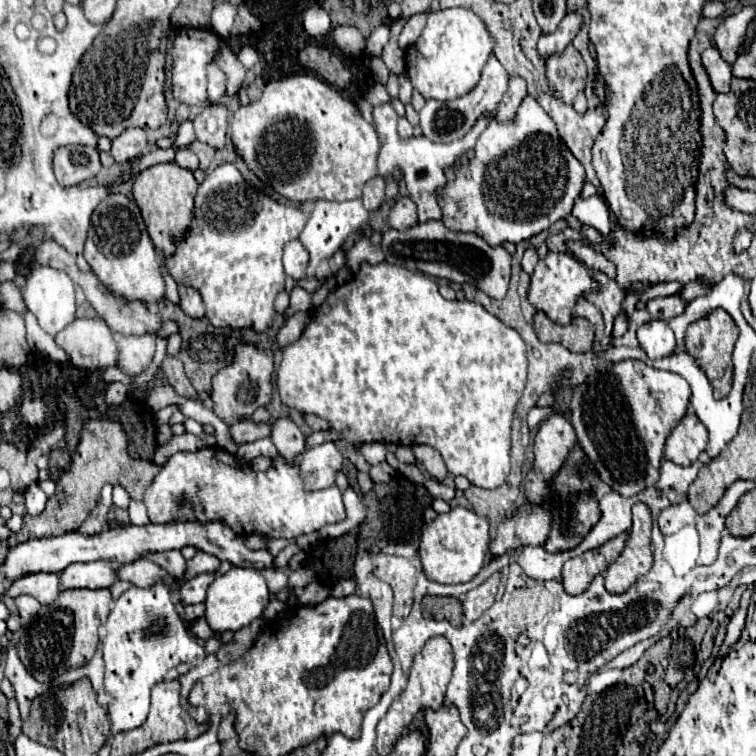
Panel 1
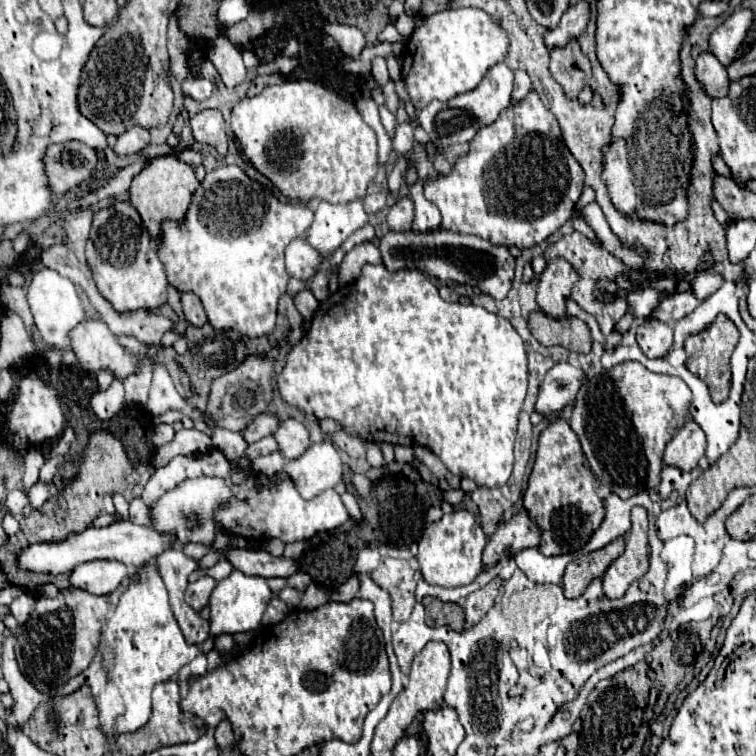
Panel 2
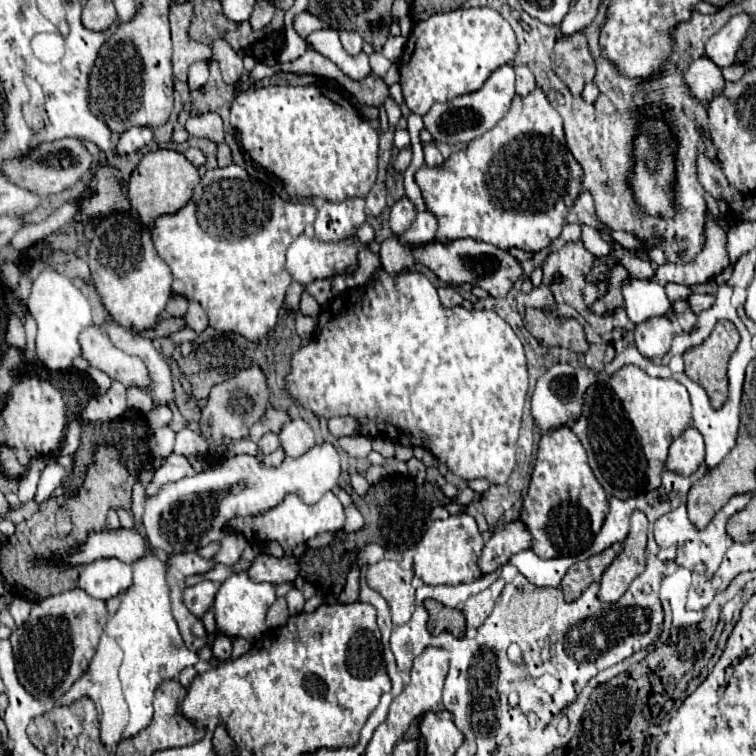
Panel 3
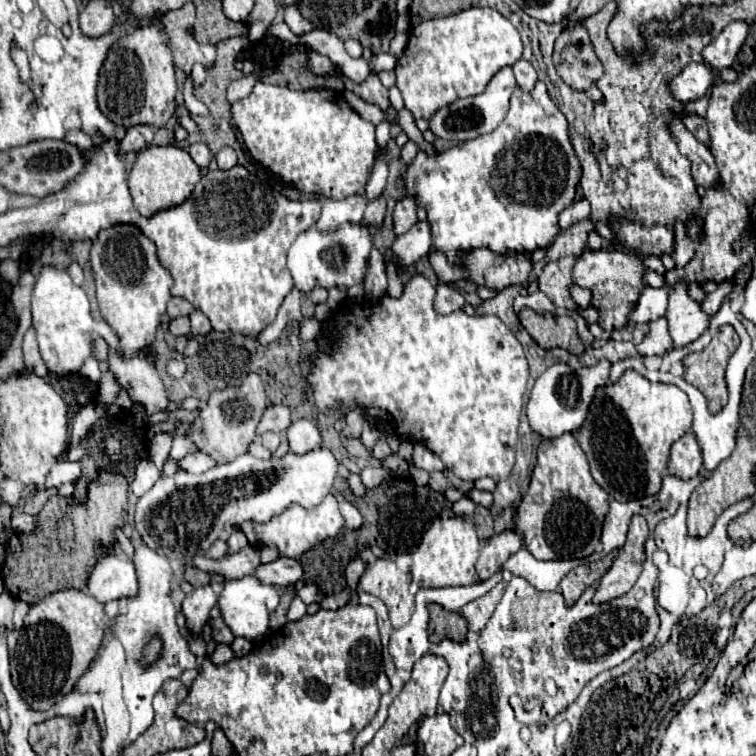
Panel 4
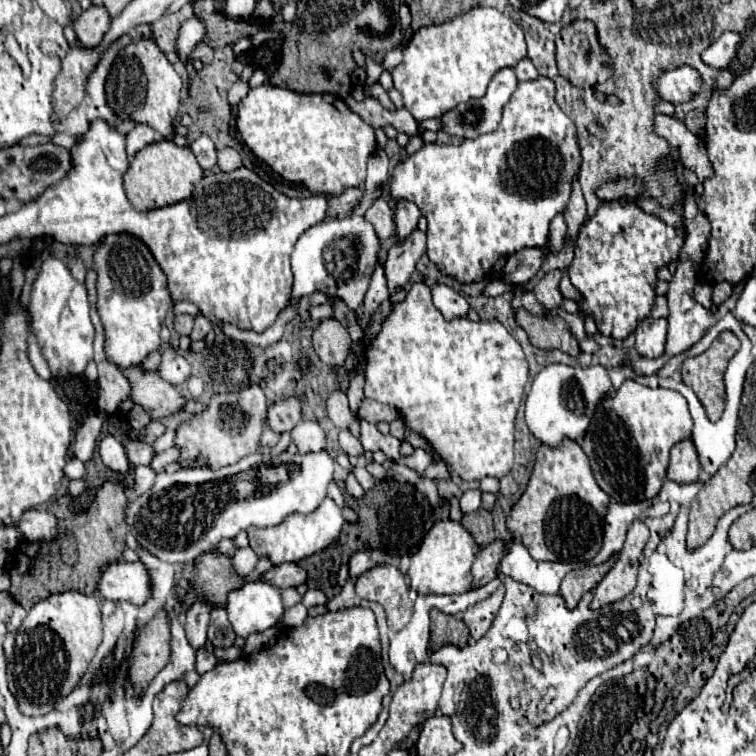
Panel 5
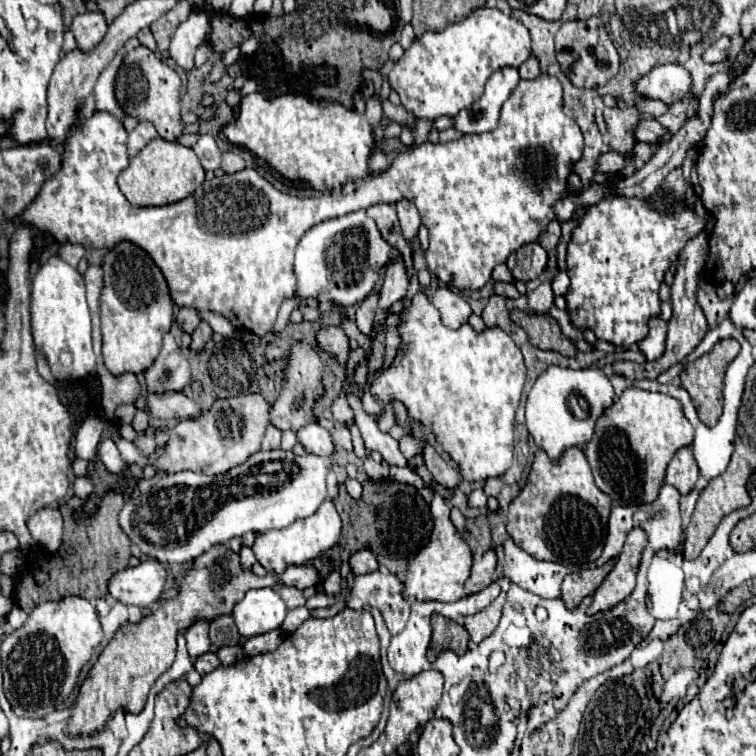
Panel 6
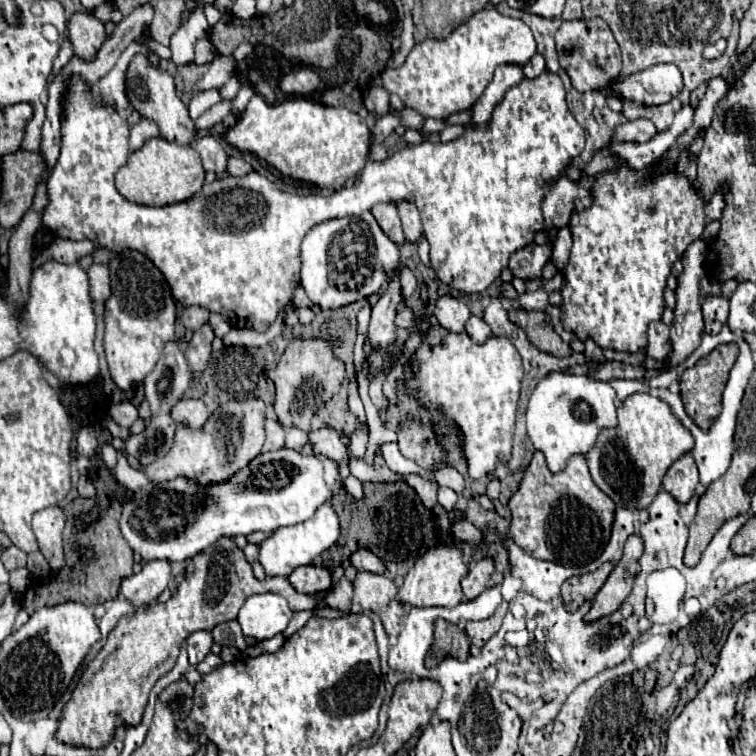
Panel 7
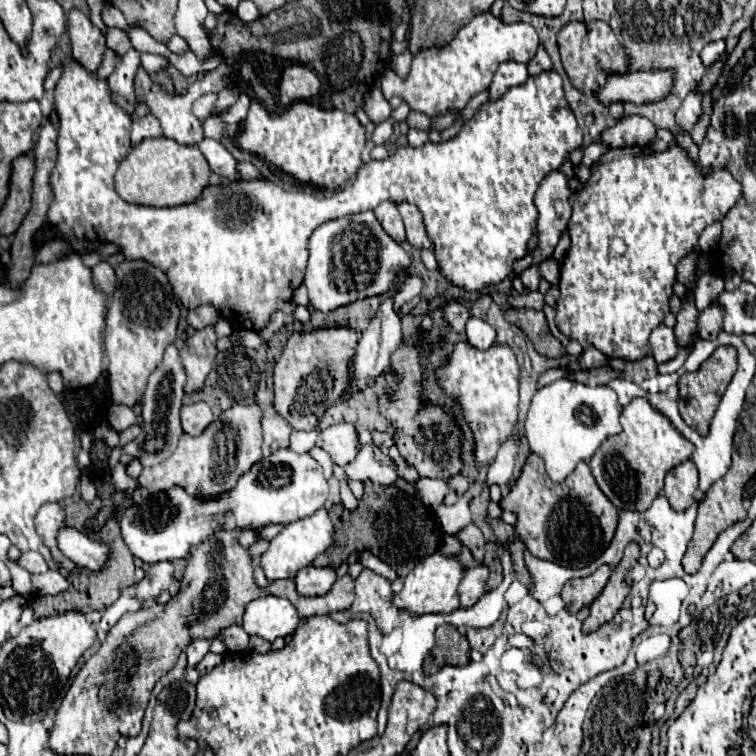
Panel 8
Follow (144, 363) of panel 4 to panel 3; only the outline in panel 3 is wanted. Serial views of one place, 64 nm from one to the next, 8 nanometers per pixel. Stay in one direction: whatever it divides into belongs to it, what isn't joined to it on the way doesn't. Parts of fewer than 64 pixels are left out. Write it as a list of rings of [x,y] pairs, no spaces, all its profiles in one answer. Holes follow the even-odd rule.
[[[92,324],[84,328],[78,340],[82,348],[82,358],[88,360],[90,366],[106,372],[112,380],[122,382],[124,386],[150,386],[150,376],[144,362],[118,350],[100,326]]]

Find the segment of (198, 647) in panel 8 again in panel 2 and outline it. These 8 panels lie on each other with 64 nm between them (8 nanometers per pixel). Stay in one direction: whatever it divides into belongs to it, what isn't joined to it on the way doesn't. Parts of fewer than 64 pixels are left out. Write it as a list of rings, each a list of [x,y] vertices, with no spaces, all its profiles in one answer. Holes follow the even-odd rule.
[[[202,576],[196,582],[190,582],[186,588],[186,604],[192,606],[196,612],[208,604],[208,596],[212,594],[212,588],[216,586],[216,580],[210,576]]]

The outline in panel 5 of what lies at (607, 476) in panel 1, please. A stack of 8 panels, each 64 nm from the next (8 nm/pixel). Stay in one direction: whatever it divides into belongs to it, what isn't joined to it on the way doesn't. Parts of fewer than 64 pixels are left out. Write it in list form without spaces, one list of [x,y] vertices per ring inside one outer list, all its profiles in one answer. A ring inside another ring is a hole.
[[[624,380],[618,390],[608,392],[598,402],[594,418],[584,438],[580,440],[580,446],[590,458],[590,466],[598,486],[616,502],[632,502],[640,498],[654,498],[660,492],[670,462],[670,448],[682,438],[690,438],[690,434],[692,416],[688,410],[688,402],[682,394],[668,388],[648,388],[644,384],[638,384],[636,380]]]

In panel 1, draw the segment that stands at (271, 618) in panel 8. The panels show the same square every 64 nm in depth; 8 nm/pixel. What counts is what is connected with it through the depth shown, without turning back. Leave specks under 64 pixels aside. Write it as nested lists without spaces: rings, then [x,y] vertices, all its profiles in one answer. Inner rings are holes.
[[[232,566],[226,574],[218,574],[214,582],[206,590],[206,622],[214,632],[226,632],[226,630],[240,630],[242,626],[248,626],[252,620],[260,618],[266,604],[270,600],[270,592],[266,586],[264,576],[254,568],[240,568]]]

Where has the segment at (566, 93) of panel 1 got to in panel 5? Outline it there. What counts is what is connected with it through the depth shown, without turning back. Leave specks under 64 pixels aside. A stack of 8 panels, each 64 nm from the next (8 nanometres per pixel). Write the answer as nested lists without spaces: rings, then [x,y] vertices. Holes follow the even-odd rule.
[[[574,20],[562,28],[556,36],[556,64],[560,74],[572,86],[588,86],[592,82],[604,82],[612,74],[612,58],[600,48],[596,40],[596,28],[588,20]]]

